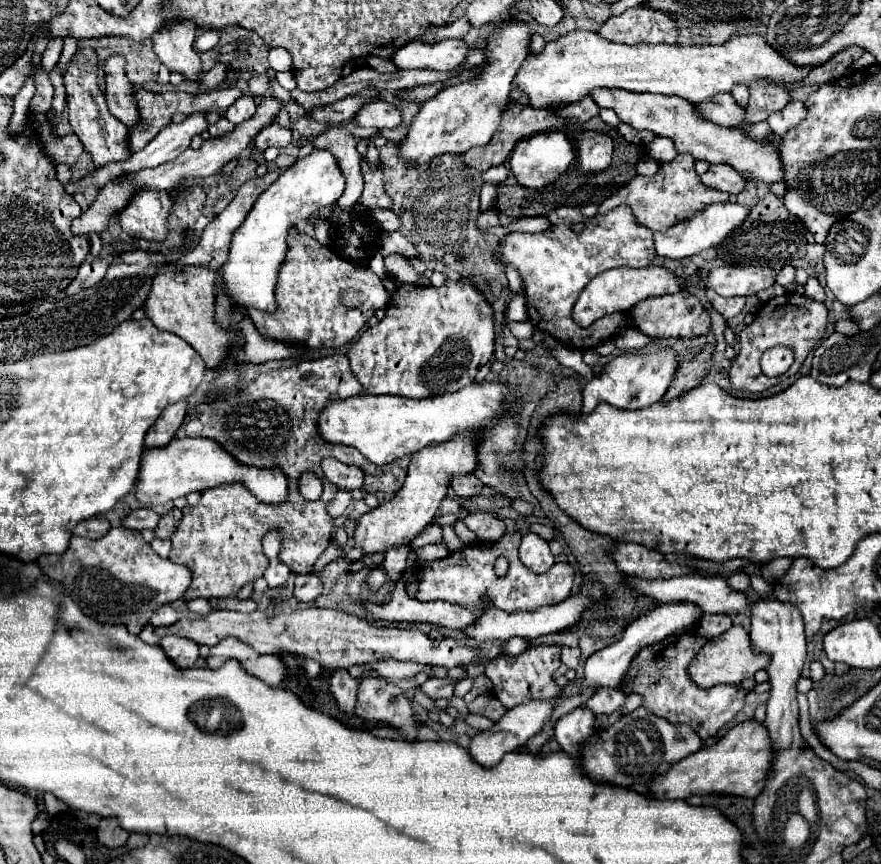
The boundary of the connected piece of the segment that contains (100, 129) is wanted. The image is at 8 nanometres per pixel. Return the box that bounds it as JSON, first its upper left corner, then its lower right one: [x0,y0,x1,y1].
[64,47,130,167]

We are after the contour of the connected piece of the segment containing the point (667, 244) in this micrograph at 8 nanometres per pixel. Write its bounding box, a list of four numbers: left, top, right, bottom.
[654,203,750,259]

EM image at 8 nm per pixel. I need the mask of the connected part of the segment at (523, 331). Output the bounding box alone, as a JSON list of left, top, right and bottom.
[508,321,530,343]

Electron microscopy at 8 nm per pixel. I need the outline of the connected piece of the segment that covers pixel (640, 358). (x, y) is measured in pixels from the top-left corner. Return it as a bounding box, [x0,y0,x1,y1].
[582,349,676,415]

